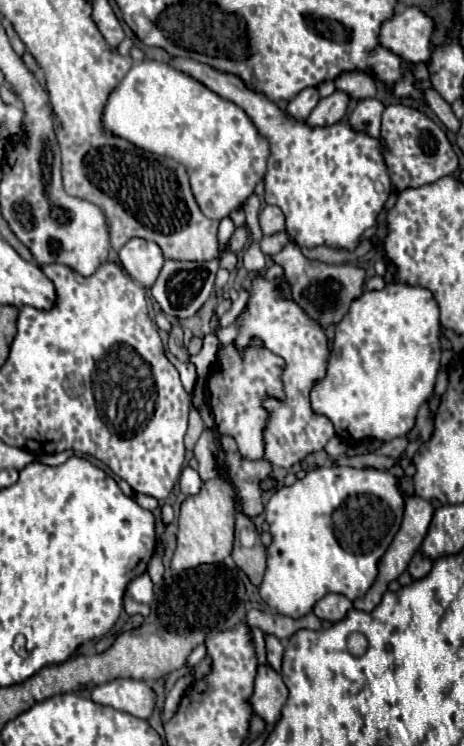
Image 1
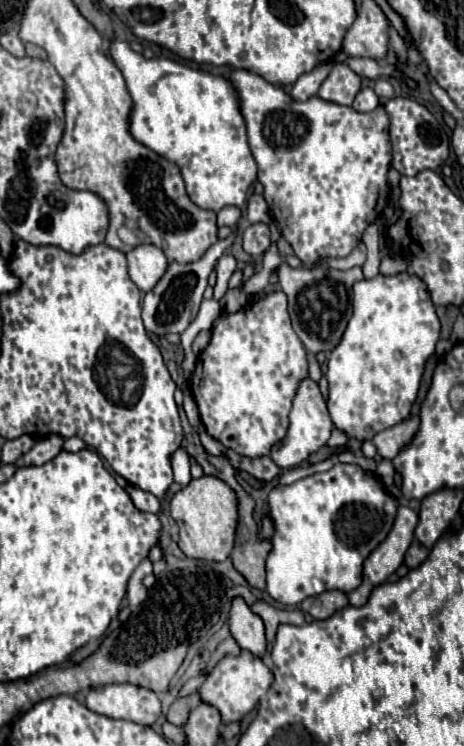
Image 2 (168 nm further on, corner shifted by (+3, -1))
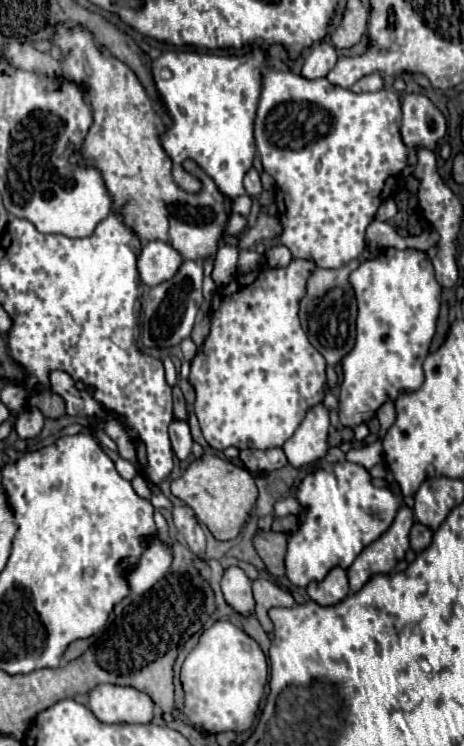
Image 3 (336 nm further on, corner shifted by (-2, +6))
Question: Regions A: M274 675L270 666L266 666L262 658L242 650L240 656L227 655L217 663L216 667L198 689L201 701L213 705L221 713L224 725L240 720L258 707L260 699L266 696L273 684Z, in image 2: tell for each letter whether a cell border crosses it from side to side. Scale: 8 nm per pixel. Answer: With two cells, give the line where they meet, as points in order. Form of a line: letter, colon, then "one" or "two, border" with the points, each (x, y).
A: one

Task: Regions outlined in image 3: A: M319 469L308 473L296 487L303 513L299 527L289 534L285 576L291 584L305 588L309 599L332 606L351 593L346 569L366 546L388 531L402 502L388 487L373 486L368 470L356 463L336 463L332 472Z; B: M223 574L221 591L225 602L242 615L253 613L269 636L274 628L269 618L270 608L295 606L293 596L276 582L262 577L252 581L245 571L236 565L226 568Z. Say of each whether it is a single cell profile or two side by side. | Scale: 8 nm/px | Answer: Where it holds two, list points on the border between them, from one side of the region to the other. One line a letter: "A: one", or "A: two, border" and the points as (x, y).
A: two, border (345, 569), (341, 566), (335, 566), (323, 578), (313, 580), (304, 587)
B: two, border (253, 581), (251, 583), (254, 603), (253, 612)

